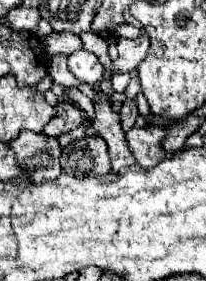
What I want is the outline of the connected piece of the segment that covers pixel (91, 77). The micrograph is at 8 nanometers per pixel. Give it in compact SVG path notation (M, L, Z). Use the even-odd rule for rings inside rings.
M85 49L77 51L77 55L67 57L69 71L83 83L95 85L103 79L103 65L97 61L97 57Z

